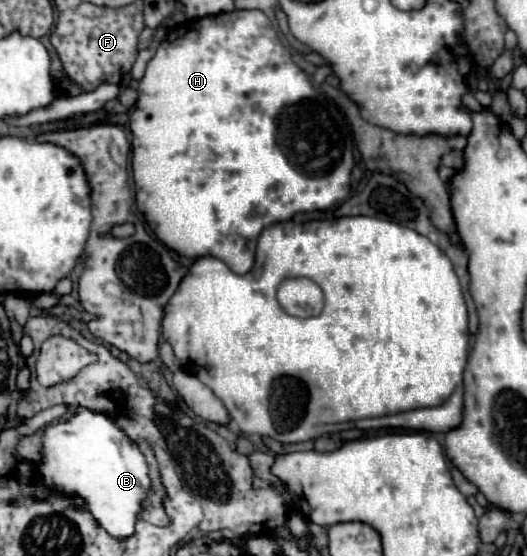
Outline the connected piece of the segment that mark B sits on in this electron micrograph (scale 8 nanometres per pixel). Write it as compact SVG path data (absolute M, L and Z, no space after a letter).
M79 406L69 420L49 424L41 436L41 462L37 462L37 470L41 474L39 482L47 490L55 490L57 494L67 498L75 496L83 498L85 508L93 514L95 522L109 536L117 540L127 540L135 534L135 524L139 522L139 514L143 512L145 500L149 500L149 490L151 490L149 464L139 444L133 442L129 434L123 428L119 428L111 418L107 418L107 414Z

